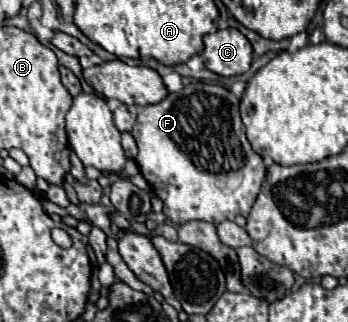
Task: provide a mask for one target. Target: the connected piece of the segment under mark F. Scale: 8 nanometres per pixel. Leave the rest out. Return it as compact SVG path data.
M199 81L183 87L181 93L169 93L161 103L147 105L139 111L133 137L139 147L137 165L157 197L165 201L165 215L173 223L181 225L201 219L219 225L225 219L233 221L237 215L249 215L265 179L265 163L245 137L245 127L239 117L239 99L229 89Z

